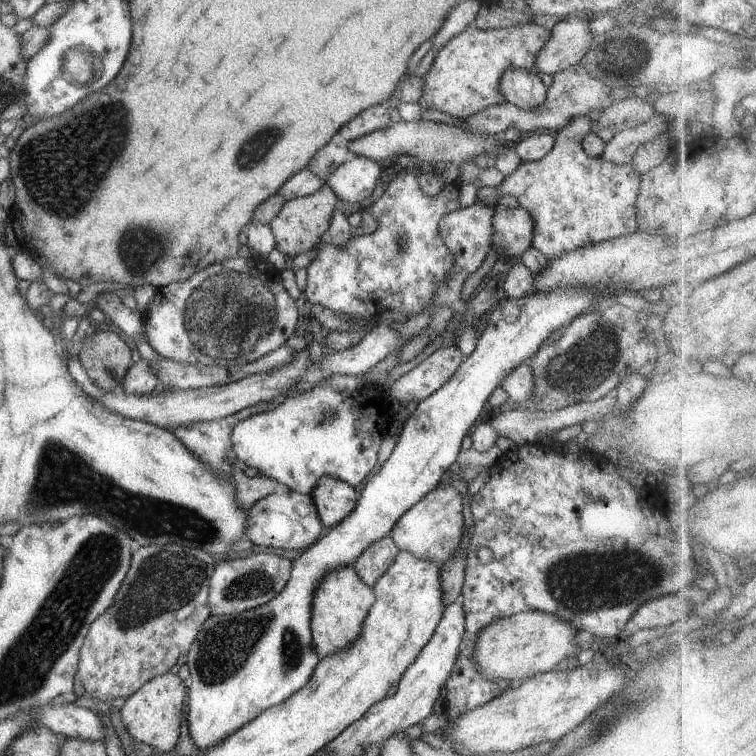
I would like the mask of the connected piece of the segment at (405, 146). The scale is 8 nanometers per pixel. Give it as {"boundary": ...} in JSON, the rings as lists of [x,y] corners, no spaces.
{"boundary":[[[404,119],[391,123],[388,128],[380,128],[376,132],[370,132],[366,136],[360,136],[356,140],[350,140],[346,146],[352,154],[358,157],[366,157],[374,162],[386,160],[388,156],[394,157],[400,154],[414,156],[430,165],[432,162],[451,162],[460,166],[464,162],[473,162],[479,154],[490,154],[496,158],[501,152],[507,150],[502,137],[497,135],[484,136],[466,132],[456,125],[447,125],[435,121],[408,122]]]}

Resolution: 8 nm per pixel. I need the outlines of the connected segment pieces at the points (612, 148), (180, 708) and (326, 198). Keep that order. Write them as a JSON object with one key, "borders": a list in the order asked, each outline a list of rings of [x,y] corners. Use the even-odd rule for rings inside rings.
{"borders":[[[[659,110],[648,122],[617,132],[605,143],[600,154],[602,160],[612,164],[632,164],[634,155],[641,144],[646,144],[664,133],[670,133],[668,120]]],[[[168,672],[155,676],[126,698],[119,712],[128,734],[136,743],[148,744],[154,748],[154,752],[158,751],[160,754],[168,753],[176,746],[184,720],[186,684],[177,674]]],[[[327,184],[308,196],[285,201],[280,212],[268,224],[272,229],[277,249],[283,252],[286,258],[294,258],[308,251],[312,252],[313,248],[325,238],[324,234],[340,202],[338,196]]]]}

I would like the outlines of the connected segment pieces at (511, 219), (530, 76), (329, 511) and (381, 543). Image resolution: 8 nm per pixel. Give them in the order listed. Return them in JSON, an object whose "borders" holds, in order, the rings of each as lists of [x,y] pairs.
{"borders":[[[[519,206],[514,209],[499,207],[492,218],[493,252],[504,256],[520,256],[531,247],[534,236],[534,216]]],[[[508,68],[500,80],[500,94],[518,108],[536,108],[546,100],[547,87],[533,70]]],[[[322,476],[310,495],[324,526],[340,524],[358,502],[354,486],[332,476]]],[[[390,536],[376,540],[374,544],[364,548],[360,558],[353,564],[358,578],[361,578],[366,586],[373,587],[384,572],[394,564],[400,551]]]]}

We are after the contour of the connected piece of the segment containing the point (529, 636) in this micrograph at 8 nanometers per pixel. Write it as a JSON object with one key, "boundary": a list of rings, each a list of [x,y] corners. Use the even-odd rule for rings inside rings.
{"boundary":[[[530,609],[500,618],[494,624],[486,624],[486,628],[482,628],[476,636],[474,660],[478,664],[478,672],[486,680],[508,679],[508,689],[511,689],[533,676],[558,668],[567,658],[576,656],[576,652],[581,650],[576,642],[578,636],[585,635],[565,620],[538,609]]]}

